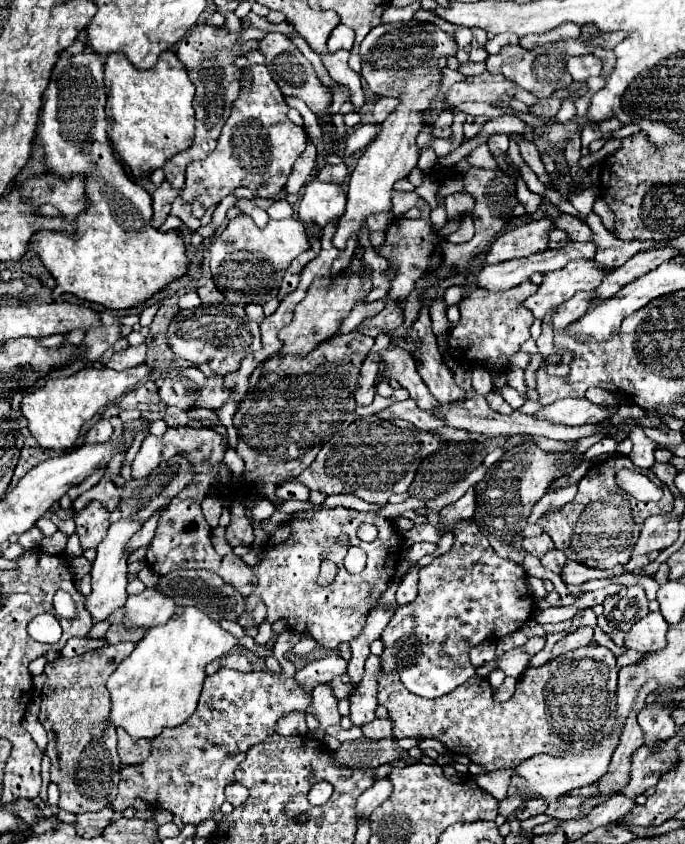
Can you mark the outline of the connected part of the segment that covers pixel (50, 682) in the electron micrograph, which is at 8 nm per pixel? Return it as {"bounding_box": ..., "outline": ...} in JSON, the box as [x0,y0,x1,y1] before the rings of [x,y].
{"bounding_box":[39,641,135,813],"outline":[[[131,641],[105,645],[79,657],[59,657],[45,665],[47,679],[41,691],[39,721],[49,737],[45,753],[51,759],[51,781],[61,789],[59,807],[69,813],[99,811],[109,807],[109,799],[117,795],[121,761],[117,755],[117,733],[109,721],[111,697],[105,683],[117,665],[131,655],[133,647],[135,643]]]}

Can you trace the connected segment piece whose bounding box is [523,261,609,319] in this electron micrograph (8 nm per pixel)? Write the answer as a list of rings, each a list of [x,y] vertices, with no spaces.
[[[581,261],[567,263],[559,271],[545,273],[539,289],[533,295],[529,295],[523,301],[523,305],[531,309],[537,319],[543,319],[551,307],[571,299],[577,291],[591,291],[593,287],[597,287],[605,271],[609,269],[599,267],[595,261],[593,263],[581,263]]]

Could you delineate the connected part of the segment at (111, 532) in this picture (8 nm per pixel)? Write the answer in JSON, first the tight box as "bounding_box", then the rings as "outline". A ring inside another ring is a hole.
{"bounding_box":[87,517,143,621],"outline":[[[123,517],[123,519],[109,525],[105,539],[99,543],[97,559],[91,569],[93,591],[91,591],[91,595],[87,595],[87,609],[93,617],[93,621],[103,621],[109,613],[113,613],[115,609],[125,605],[125,599],[127,599],[127,591],[125,591],[127,589],[127,557],[129,557],[129,551],[125,545],[131,541],[131,537],[135,533],[139,533],[141,527],[143,527],[143,521],[139,521],[135,517]]]}

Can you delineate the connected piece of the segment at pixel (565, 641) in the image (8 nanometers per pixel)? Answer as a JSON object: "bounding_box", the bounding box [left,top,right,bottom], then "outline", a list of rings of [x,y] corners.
{"bounding_box":[549,627,593,661],"outline":[[[579,627],[577,631],[569,633],[567,637],[563,637],[561,641],[557,641],[557,643],[555,643],[555,649],[551,651],[551,657],[549,657],[549,661],[557,659],[557,657],[559,657],[559,655],[563,655],[563,653],[575,651],[577,647],[583,647],[583,645],[587,645],[591,639],[593,639],[593,629],[591,629],[591,627]]]}

